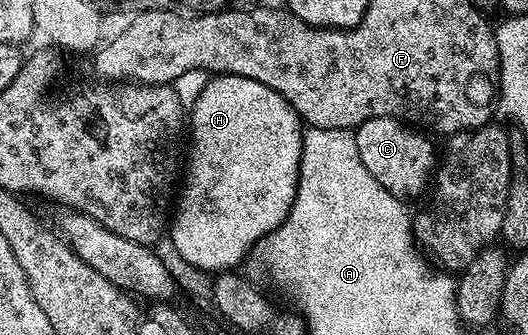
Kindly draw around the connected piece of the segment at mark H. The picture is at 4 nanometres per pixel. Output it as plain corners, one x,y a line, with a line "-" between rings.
218,73
205,82
202,93
190,107
186,166
170,219
171,241
190,265
209,273
239,268
239,263
249,258
252,246
258,240
277,231
288,220
300,180
304,132
295,109
274,93
274,89
262,85
262,81

